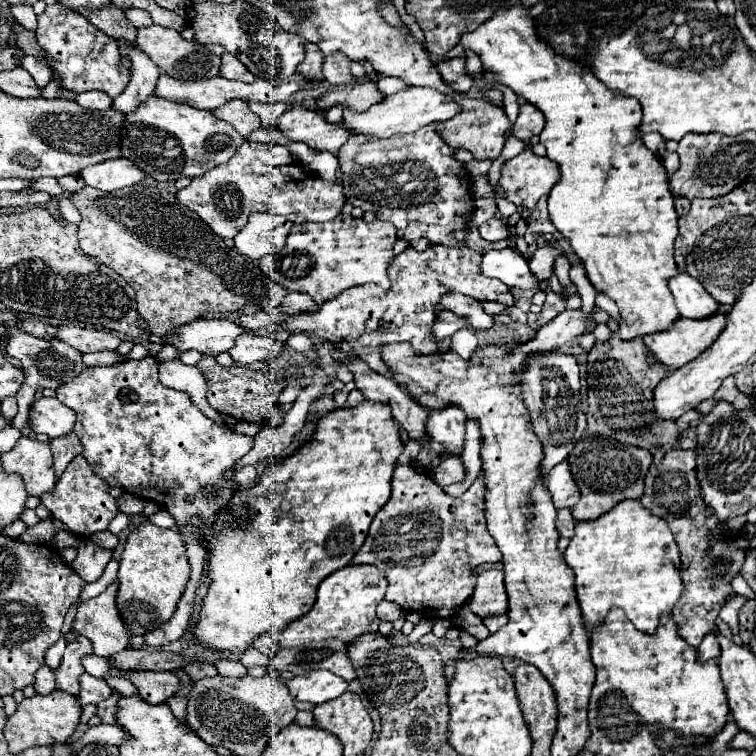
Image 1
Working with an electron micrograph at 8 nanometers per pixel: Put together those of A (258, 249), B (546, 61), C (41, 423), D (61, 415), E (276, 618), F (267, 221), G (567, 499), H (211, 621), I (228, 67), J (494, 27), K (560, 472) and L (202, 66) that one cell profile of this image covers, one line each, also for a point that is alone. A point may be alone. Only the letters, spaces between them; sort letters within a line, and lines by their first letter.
A F
B J
C D
E H
G K
I
L

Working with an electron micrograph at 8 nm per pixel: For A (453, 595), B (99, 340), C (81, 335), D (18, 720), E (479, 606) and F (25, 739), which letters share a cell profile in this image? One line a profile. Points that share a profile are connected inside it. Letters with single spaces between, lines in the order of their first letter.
A
B C
D F
E

